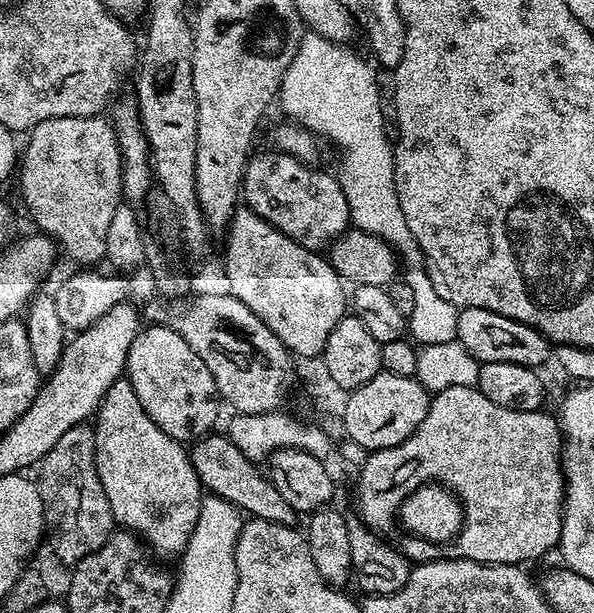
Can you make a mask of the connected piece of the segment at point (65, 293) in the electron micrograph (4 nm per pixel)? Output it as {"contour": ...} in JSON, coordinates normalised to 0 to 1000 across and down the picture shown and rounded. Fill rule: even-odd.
{"contour":[[[239,437],[215,447],[172,447],[168,440],[128,440],[98,470],[89,475],[89,486],[94,493],[94,506],[99,511],[101,525],[108,527],[113,540],[133,542],[148,532],[162,527],[180,511],[189,499],[214,494],[242,496],[247,489],[258,488],[264,475],[264,452],[261,445]]]}

